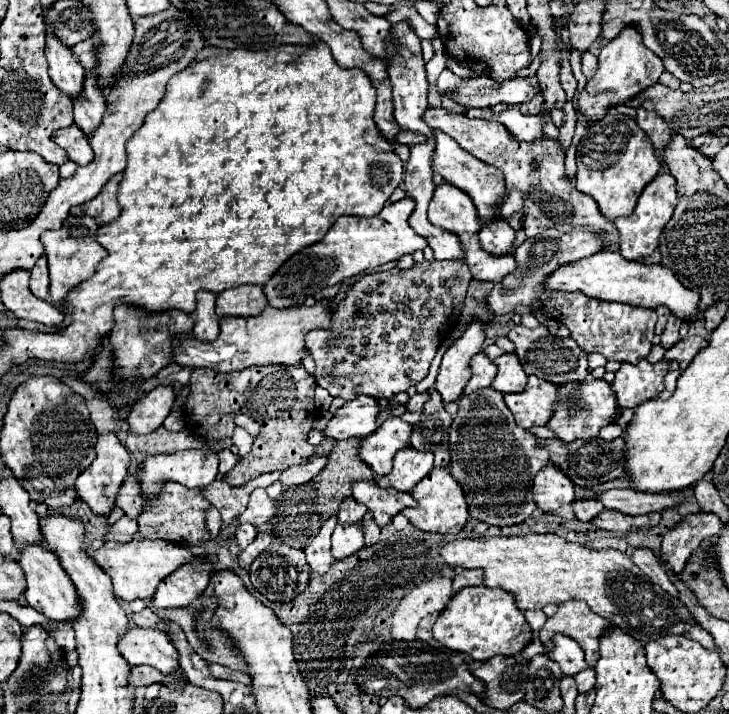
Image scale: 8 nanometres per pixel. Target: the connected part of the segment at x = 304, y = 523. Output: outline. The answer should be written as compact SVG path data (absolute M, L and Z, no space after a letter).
M348 438L348 440L340 440L336 442L336 446L332 448L330 456L328 456L328 466L324 468L324 472L320 472L310 484L304 486L296 486L284 490L276 500L276 510L270 518L270 534L276 536L282 544L288 544L292 548L306 548L308 540L312 540L312 536L316 536L316 532L322 528L322 524L330 518L338 514L338 506L344 498L352 496L352 484L356 480L368 480L372 482L374 474L370 472L370 468L358 458L358 448L360 448L360 440L358 438Z

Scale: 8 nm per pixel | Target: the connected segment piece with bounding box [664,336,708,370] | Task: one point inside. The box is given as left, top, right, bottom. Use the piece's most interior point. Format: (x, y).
(684, 352)

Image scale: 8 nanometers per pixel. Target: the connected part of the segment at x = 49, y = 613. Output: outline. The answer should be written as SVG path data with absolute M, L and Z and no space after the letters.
M26 546L24 552L20 552L20 568L24 570L26 576L26 604L32 606L34 610L42 612L46 618L54 622L72 622L82 614L82 604L76 592L76 586L72 584L70 576L62 570L62 564L56 554L50 554L42 546Z

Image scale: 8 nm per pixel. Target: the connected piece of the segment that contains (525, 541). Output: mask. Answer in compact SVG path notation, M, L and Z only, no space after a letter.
M524 534L524 536L480 536L480 538L462 538L448 542L440 548L440 556L444 562L452 568L480 568L484 570L484 584L488 588L502 588L506 592L512 592L516 598L516 606L526 610L540 610L546 604L564 604L568 600L584 600L592 608L592 612L606 618L610 624L618 626L622 632L634 636L640 642L650 642L666 634L682 634L684 632L684 620L690 618L688 608L666 594L660 586L652 584L650 578L630 560L626 552L618 550L594 550L586 548L582 544L566 542L564 538L556 534Z

